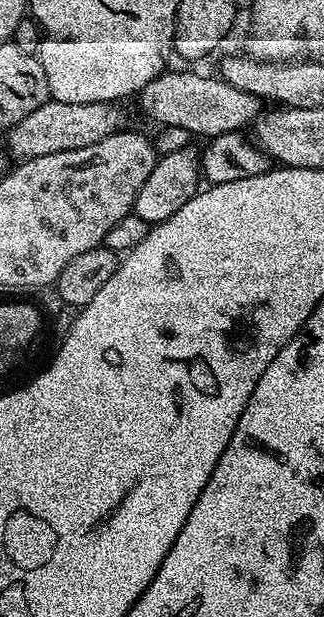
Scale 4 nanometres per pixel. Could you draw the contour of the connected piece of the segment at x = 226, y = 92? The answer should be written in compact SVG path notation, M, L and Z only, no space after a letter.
M172 70L159 74L136 95L139 108L152 121L158 122L159 127L184 128L187 135L199 134L202 140L209 140L233 130L241 131L263 113L262 99L231 86L221 77L209 78L206 74L193 74L190 70Z

